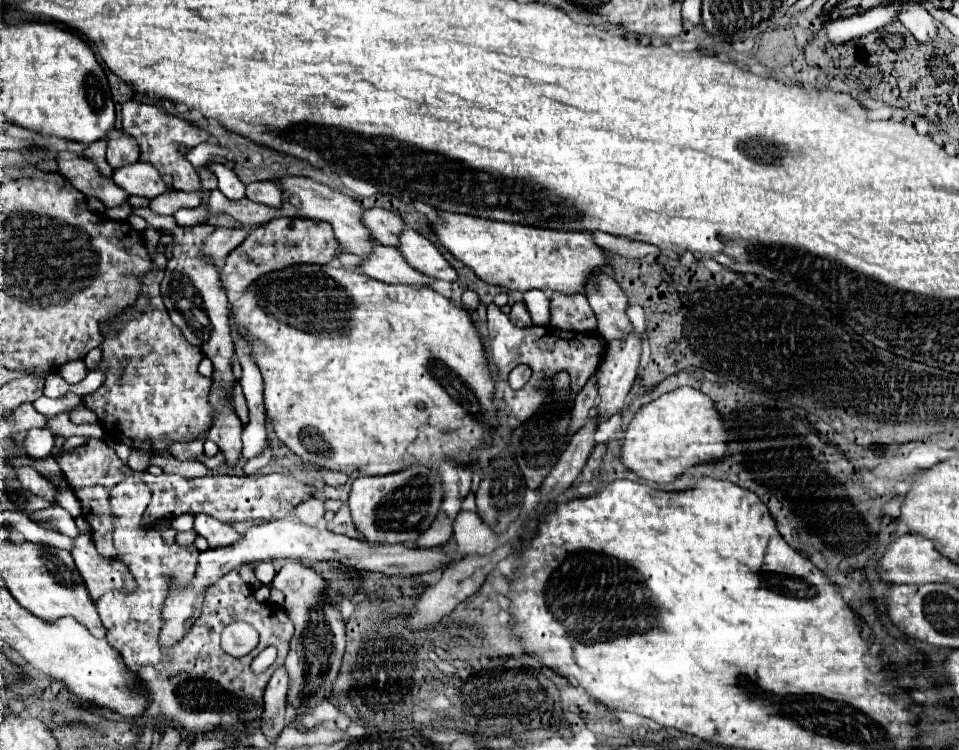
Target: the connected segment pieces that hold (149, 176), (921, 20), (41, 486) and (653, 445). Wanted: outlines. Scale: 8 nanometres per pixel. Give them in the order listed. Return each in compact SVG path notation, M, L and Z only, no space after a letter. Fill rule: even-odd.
M145 162L121 166L113 172L111 178L119 188L123 188L135 196L155 198L163 192L169 192L169 188L163 184L159 172L151 164L145 164Z
M913 4L909 8L901 8L897 18L903 22L905 28L911 30L911 34L919 42L929 42L929 40L937 38L937 22L921 4Z
M29 466L17 468L17 478L19 478L19 482L21 482L27 490L35 492L37 496L43 496L45 500L55 500L57 488L53 488L35 468L29 468Z
M689 386L671 390L643 406L629 424L623 440L623 464L639 478L673 482L697 464L709 464L727 456L727 430L713 400Z

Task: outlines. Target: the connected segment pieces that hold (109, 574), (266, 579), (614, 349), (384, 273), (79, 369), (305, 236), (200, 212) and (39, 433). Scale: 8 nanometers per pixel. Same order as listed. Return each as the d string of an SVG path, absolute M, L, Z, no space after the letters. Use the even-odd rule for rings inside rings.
M91 534L75 538L75 548L71 550L79 574L85 580L89 596L97 602L103 594L111 590L135 592L135 580L121 560L105 560L97 554Z
M261 562L261 564L255 564L255 576L257 580L261 580L263 584L269 584L275 576L275 566L271 562Z
M637 334L627 336L627 340L611 340L605 352L605 358L599 366L599 376L597 376L597 424L609 420L611 416L619 414L625 404L627 404L627 394L635 382L635 374L637 374L637 366L639 366L639 358L641 358L641 338Z
M377 244L369 258L363 258L359 272L369 278L381 280L385 284L409 284L409 286L431 286L433 278L417 272L397 248L387 248Z
M75 360L75 362L67 362L61 368L57 368L55 374L65 378L69 384L77 384L87 376L87 366L83 360Z
M275 218L267 224L255 226L249 236L227 256L227 262L221 272L223 288L227 290L229 298L237 298L243 290L259 280L261 276L283 270L295 264L329 264L343 252L339 242L333 236L333 228L327 222L313 222L307 218Z
M201 204L199 208L193 208L193 210L183 208L183 210L175 212L173 216L175 216L175 220L177 220L179 226L195 226L195 224L201 224L201 220L209 216L209 212L207 212L207 206Z
M33 428L27 432L25 448L33 458L45 458L45 456L49 456L49 452L53 448L53 434L49 430Z

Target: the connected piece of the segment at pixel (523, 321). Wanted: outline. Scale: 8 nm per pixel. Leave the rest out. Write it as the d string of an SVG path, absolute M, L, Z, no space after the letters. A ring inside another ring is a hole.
M523 302L513 304L513 308L511 308L511 312L509 312L509 320L511 320L517 328L529 328L529 326L533 326L531 316L529 316L529 312L527 312L527 308L525 308Z

